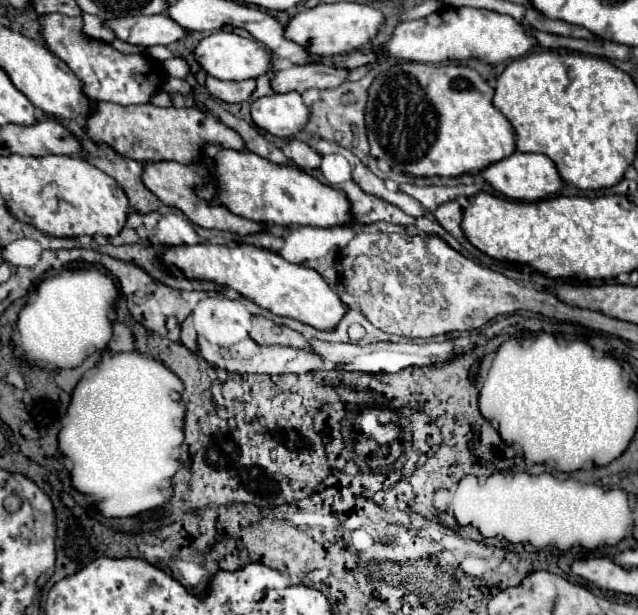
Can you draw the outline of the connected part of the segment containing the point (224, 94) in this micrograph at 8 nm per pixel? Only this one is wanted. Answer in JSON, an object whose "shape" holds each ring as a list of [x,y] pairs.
{"shape":[[[208,75],[206,89],[212,97],[222,99],[224,103],[240,103],[248,101],[248,97],[256,89],[256,79],[244,79],[244,81],[222,81]]]}

